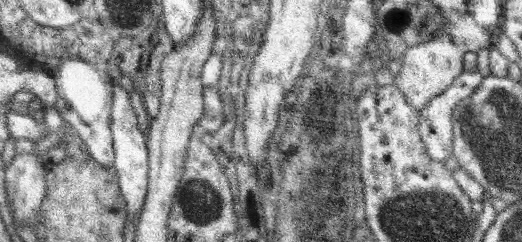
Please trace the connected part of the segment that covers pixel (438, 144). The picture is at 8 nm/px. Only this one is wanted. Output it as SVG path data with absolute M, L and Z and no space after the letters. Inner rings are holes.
M463 71L445 89L443 93L434 97L424 108L419 110L419 136L421 137L424 149L434 161L445 161L451 156L452 151L452 110L466 97L470 97L477 87L482 83L483 75L477 71Z

